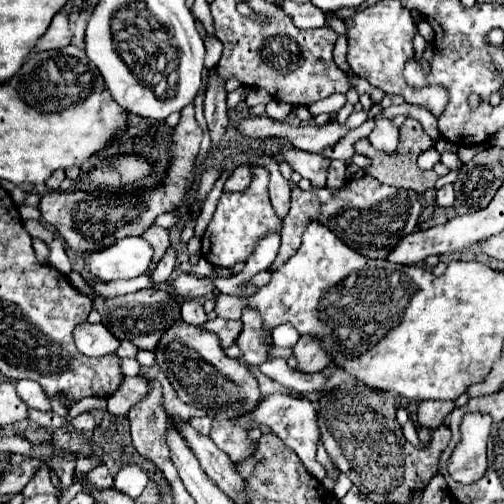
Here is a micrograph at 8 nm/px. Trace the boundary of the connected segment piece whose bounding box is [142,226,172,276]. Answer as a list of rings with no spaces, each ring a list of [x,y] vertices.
[[[152,226],[148,228],[144,234],[142,234],[144,240],[148,240],[152,246],[154,246],[154,264],[150,266],[150,270],[146,272],[150,276],[150,272],[154,270],[156,262],[166,254],[166,250],[172,246],[172,240],[170,240],[170,234],[166,228],[160,228],[160,226]]]

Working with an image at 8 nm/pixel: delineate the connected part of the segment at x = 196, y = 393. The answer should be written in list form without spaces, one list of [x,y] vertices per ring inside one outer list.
[[[186,322],[172,324],[162,334],[154,354],[156,364],[174,386],[178,398],[194,408],[206,408],[206,412],[216,418],[236,420],[238,416],[252,412],[262,400],[258,380],[248,370],[248,366],[240,360],[228,358],[220,348],[218,336],[214,336],[214,332],[206,332],[200,326]]]

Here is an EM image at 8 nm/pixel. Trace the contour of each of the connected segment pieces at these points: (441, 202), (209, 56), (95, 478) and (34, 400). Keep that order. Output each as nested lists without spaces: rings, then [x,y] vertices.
[[[444,186],[442,190],[438,190],[436,204],[440,208],[452,208],[454,206],[454,188],[452,186]]]
[[[208,38],[208,46],[206,46],[206,60],[204,66],[206,68],[214,68],[218,64],[222,56],[222,42],[218,38]]]
[[[102,464],[102,466],[96,466],[94,470],[90,470],[88,472],[88,486],[92,488],[92,490],[106,490],[106,488],[110,488],[112,486],[112,482],[114,482],[114,478],[110,476],[110,472],[108,472],[108,468]]]
[[[18,380],[16,382],[16,390],[20,394],[20,398],[30,406],[30,408],[38,408],[40,412],[48,412],[52,410],[48,396],[44,394],[42,386],[34,380]]]

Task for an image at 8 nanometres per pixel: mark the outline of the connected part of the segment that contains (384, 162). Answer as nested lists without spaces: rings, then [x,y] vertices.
[[[407,118],[402,126],[400,126],[400,144],[398,144],[396,152],[392,152],[392,154],[386,154],[386,152],[376,150],[376,148],[368,142],[368,138],[362,138],[362,140],[358,140],[358,142],[354,144],[354,148],[356,148],[358,154],[370,158],[370,166],[368,166],[366,174],[378,178],[378,182],[382,182],[382,184],[398,186],[398,188],[404,188],[404,190],[414,190],[416,194],[422,194],[422,192],[426,192],[428,188],[434,188],[434,184],[436,184],[436,180],[438,180],[438,174],[436,174],[434,170],[422,170],[422,168],[418,168],[418,164],[416,164],[418,154],[420,154],[422,150],[430,148],[430,146],[434,146],[434,142],[432,142],[430,136],[422,130],[420,123],[412,118]]]

